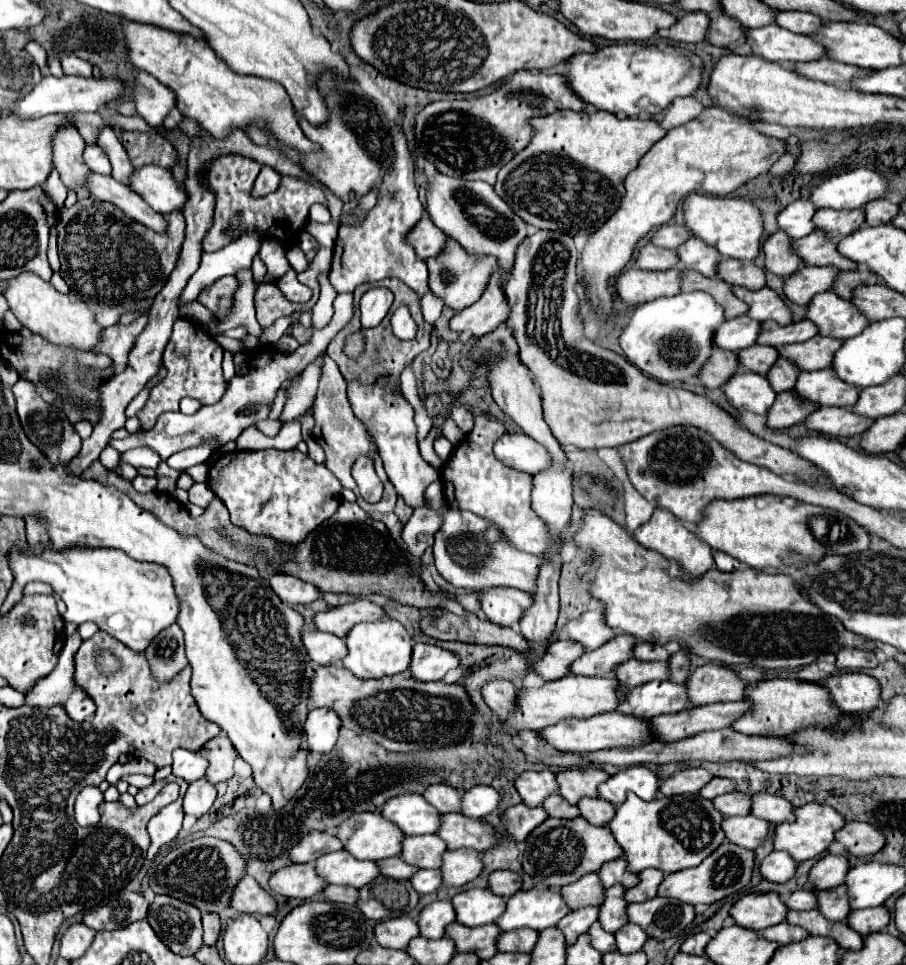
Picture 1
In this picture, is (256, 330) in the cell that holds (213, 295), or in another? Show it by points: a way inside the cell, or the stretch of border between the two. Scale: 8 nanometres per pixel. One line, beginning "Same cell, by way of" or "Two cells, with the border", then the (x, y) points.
Two cells, with the border (218, 320), (224, 319), (231, 312), (231, 307), (233, 306), (233, 297), (235, 296), (236, 290), (239, 286), (239, 280), (236, 276)

